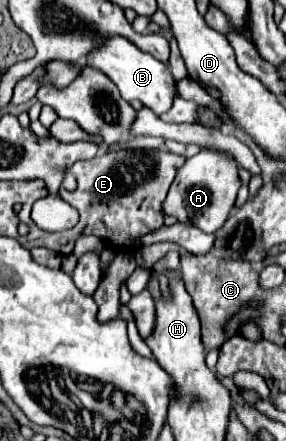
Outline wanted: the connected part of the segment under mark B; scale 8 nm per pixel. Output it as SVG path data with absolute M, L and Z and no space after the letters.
M124 37L108 39L108 43L96 51L92 51L86 57L86 61L88 61L88 65L104 71L116 83L122 99L126 99L126 101L138 99L144 107L152 109L156 115L162 115L172 107L174 97L176 97L176 81L174 81L172 73L168 71L168 65L154 59L152 55L140 51L128 39L124 39Z

